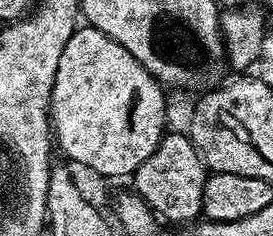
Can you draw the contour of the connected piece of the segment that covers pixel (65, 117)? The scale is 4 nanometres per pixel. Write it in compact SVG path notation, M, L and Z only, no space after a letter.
M87 25L81 26L70 37L70 41L66 41L66 49L62 49L62 61L58 61L58 73L54 77L54 89L52 90L52 101L50 104L50 127L54 132L54 143L57 148L64 150L64 155L68 159L73 159L80 167L89 167L92 171L97 171L100 175L125 175L131 176L138 169L138 165L142 165L142 161L146 161L146 157L150 157L150 153L154 153L154 149L158 149L161 139L166 134L164 128L164 95L161 84L156 82L156 78L146 70L132 54L122 45L118 45L110 37L106 37L98 29Z

